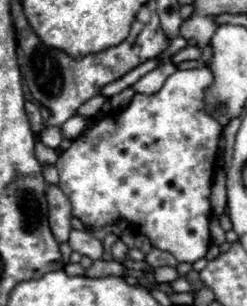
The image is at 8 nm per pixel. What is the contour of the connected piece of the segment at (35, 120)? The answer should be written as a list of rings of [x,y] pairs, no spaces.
[[[28,103],[26,105],[26,113],[28,113],[28,119],[30,119],[32,131],[38,135],[44,129],[44,123],[42,123],[42,117],[40,117],[40,109],[34,103]]]

